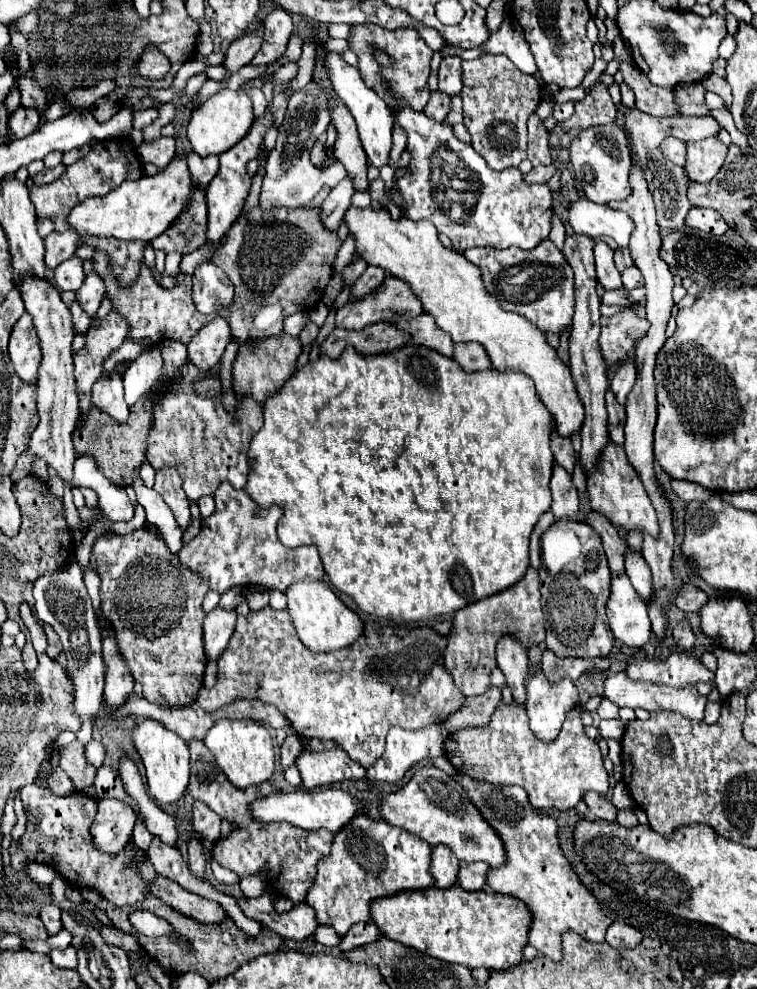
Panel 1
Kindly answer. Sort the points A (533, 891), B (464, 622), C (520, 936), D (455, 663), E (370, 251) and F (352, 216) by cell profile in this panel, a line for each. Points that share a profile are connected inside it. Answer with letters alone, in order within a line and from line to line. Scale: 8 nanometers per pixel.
A
B D
C
E F

